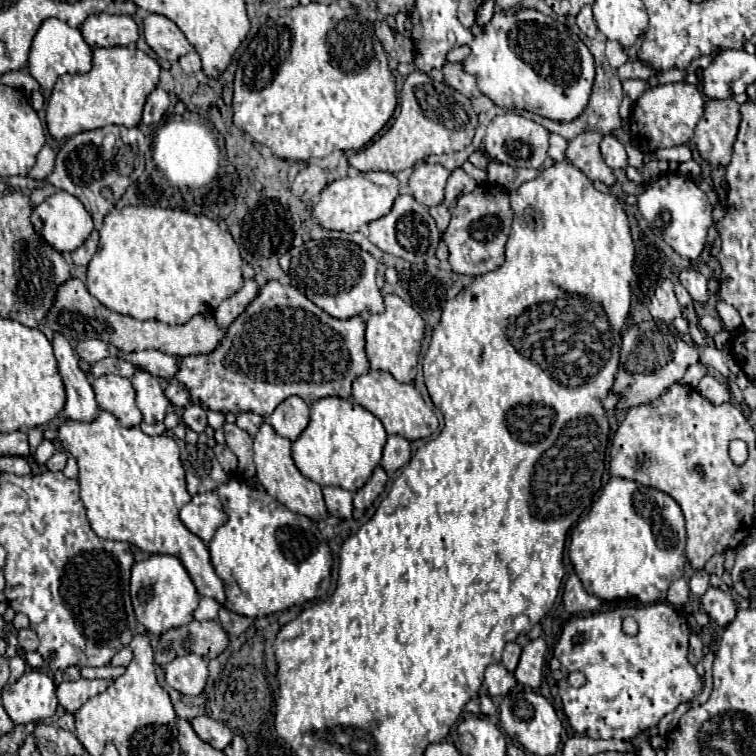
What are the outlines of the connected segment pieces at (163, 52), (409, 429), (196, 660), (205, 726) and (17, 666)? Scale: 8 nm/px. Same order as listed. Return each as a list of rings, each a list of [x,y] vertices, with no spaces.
[[[149,14],[143,20],[143,36],[149,48],[163,60],[175,62],[187,52],[193,50],[185,34],[177,28],[175,22],[161,14]]]
[[[369,370],[367,374],[359,376],[353,382],[353,400],[373,412],[383,422],[387,434],[399,434],[407,440],[417,440],[431,436],[439,426],[435,412],[425,404],[419,390],[413,384],[397,382],[389,372]]]
[[[197,654],[177,656],[165,666],[165,680],[177,692],[197,696],[207,682],[207,664]]]
[[[197,716],[197,718],[193,718],[191,726],[193,726],[193,730],[197,732],[197,736],[203,742],[211,744],[217,750],[223,750],[231,742],[231,738],[233,738],[231,730],[223,722],[213,720],[209,716]]]
[[[15,656],[15,658],[11,658],[9,666],[11,666],[11,678],[9,678],[9,682],[15,682],[25,672],[25,660],[21,656]]]

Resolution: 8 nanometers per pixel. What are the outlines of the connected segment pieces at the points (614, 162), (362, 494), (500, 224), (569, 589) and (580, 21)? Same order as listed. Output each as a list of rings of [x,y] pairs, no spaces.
[[[605,136],[601,140],[601,154],[607,162],[609,168],[625,168],[629,166],[629,160],[627,160],[627,152],[625,152],[625,146],[615,138],[615,136]]]
[[[377,466],[375,472],[373,472],[373,476],[369,478],[369,482],[353,496],[355,508],[365,508],[365,506],[369,506],[369,504],[385,490],[385,482],[387,482],[385,470],[383,470],[381,466]]]
[[[479,184],[471,194],[463,194],[457,200],[447,230],[443,232],[453,272],[467,276],[481,276],[491,270],[497,270],[505,260],[503,246],[511,230],[511,218],[513,214],[509,210],[509,196],[499,188],[491,184]]]
[[[571,572],[567,576],[567,582],[565,582],[565,588],[563,588],[563,604],[565,604],[565,610],[571,612],[571,614],[581,614],[581,612],[595,612],[603,606],[603,600],[599,600],[597,596],[589,594],[579,576],[575,572]]]
[[[583,6],[583,8],[581,8],[581,12],[577,14],[577,26],[579,26],[589,38],[593,38],[593,36],[597,34],[597,24],[595,24],[591,6]]]

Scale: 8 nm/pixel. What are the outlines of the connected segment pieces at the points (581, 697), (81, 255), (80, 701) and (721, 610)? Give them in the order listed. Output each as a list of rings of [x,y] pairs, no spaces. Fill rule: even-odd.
[[[667,602],[571,618],[555,646],[555,658],[559,658],[565,676],[579,670],[587,678],[581,688],[571,688],[567,678],[559,682],[563,710],[575,734],[603,740],[631,740],[639,732],[657,726],[679,704],[695,700],[703,690],[703,678],[687,662],[689,634],[687,620]],[[625,616],[633,616],[639,622],[637,636],[627,636],[621,630]],[[577,634],[583,636],[581,642],[575,642]]]
[[[93,230],[91,236],[89,236],[77,250],[71,252],[73,264],[77,264],[77,266],[87,266],[89,260],[93,258],[95,250],[97,250],[97,240],[99,240],[99,234],[97,234],[97,230]]]
[[[81,678],[77,682],[61,682],[57,686],[57,700],[67,712],[75,714],[75,710],[79,710],[91,696],[105,692],[111,682],[113,680],[103,680],[103,678],[97,680]]]
[[[709,586],[707,588],[707,592],[701,596],[701,604],[703,604],[705,612],[721,628],[725,628],[733,620],[733,614],[737,612],[731,594],[729,592],[723,592],[721,588],[715,588],[715,586]]]

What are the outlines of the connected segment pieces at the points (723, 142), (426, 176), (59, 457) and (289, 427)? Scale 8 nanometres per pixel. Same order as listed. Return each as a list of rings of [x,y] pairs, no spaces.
[[[733,98],[711,100],[705,106],[703,118],[695,126],[695,146],[703,160],[727,166],[741,122],[739,104]]]
[[[419,162],[415,164],[411,176],[409,176],[409,188],[415,200],[427,208],[439,206],[445,198],[445,184],[449,178],[449,170],[441,164],[429,164]]]
[[[57,450],[49,460],[47,460],[47,468],[51,470],[51,472],[61,472],[63,468],[65,468],[65,462],[67,462],[67,454],[63,452],[63,450]]]
[[[291,396],[275,408],[269,422],[277,434],[281,434],[293,442],[307,428],[309,404],[305,400],[301,400],[299,396]]]

